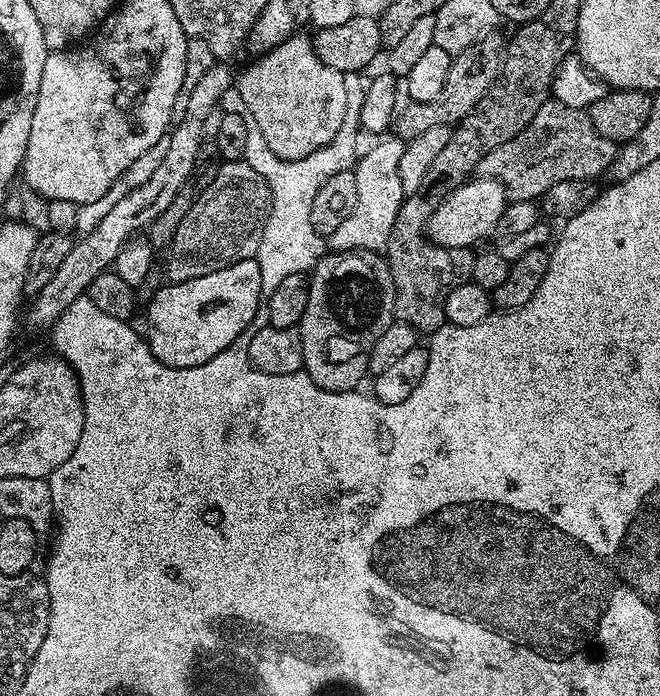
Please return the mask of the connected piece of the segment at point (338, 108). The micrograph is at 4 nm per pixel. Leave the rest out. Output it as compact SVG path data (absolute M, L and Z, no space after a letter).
M297 34L282 42L277 48L257 55L256 61L245 70L235 81L235 90L244 93L244 99L251 105L260 128L264 129L264 135L268 137L270 150L278 154L283 160L301 160L314 150L322 150L332 141L335 134L346 127L349 119L348 107L346 106L346 82L345 73L338 70L330 70L322 58L314 50L311 39L304 34Z

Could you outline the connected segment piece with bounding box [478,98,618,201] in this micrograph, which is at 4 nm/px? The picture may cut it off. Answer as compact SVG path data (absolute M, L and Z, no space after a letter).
M554 99L547 100L530 118L530 126L510 142L502 142L482 158L480 176L491 176L504 188L512 200L539 201L540 195L558 182L571 180L595 181L611 169L618 146L610 138L602 138L590 122L587 111L566 106Z

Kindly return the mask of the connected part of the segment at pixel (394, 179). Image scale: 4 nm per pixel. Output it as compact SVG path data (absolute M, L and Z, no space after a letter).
M388 138L377 139L380 141L368 153L365 151L357 159L354 171L356 179L360 182L358 202L356 203L355 210L350 214L350 218L346 218L346 222L342 222L342 226L338 226L338 230L334 230L334 234L327 237L326 244L329 249L338 252L380 252L387 249L388 240L394 230L394 222L398 218L398 210L405 198L402 181L399 178L399 163L406 144L405 141L399 138L391 138L392 140L384 139Z

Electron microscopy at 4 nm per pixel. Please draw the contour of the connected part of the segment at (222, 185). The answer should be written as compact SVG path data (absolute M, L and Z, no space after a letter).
M244 159L221 163L216 177L200 190L190 214L178 225L167 253L167 279L173 284L190 282L190 278L202 278L202 274L255 258L271 209L270 186L254 166Z

